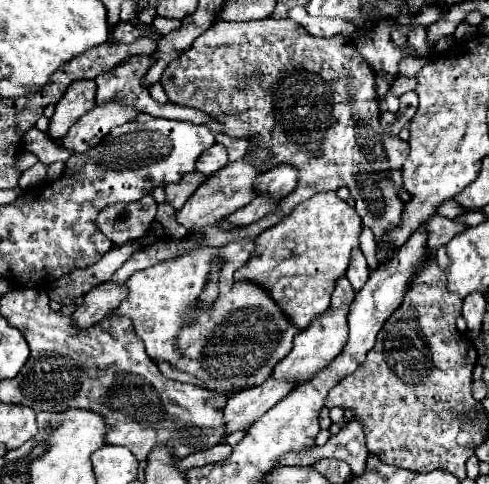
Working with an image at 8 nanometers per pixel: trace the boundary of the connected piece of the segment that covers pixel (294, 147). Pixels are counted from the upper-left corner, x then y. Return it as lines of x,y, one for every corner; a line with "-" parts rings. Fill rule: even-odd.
218,20
206,34
202,34
198,40
194,40
194,46
186,52
182,52
176,60
168,64
168,68
162,74
162,86
168,94
168,100
174,104
182,106
192,106
198,108
210,116
214,116
218,122
226,126
228,136
248,136
252,142
258,146
270,146
272,148
272,158
276,164
292,164
296,166
298,172
298,186
296,190
282,202
276,214
262,218
250,226
236,228
232,232
220,230
215,226
207,226
202,229
205,240
204,244
196,244
190,236
184,236
182,240
160,240
148,246
146,250
134,252
124,266
120,266
112,278
108,280
110,284
122,284
126,282
134,272
152,266
160,260
172,258
172,254
197,248
200,246
220,247
232,238
256,238
262,234
260,228
270,228
282,216
286,216
294,206
300,202
308,200
312,194
322,192
322,190
338,190
340,186
348,186
350,194
356,202
356,212
362,218
362,224
374,232
378,250
390,250
392,246
382,240
382,236
390,230
394,230
400,220
402,220
402,210
404,202
400,200
400,192
404,190
402,186
402,164
408,156
408,142
394,138
386,132
380,130
380,108
378,108
378,98
374,90
374,70
368,68
368,64
362,60
362,56
350,46
350,40
346,38
316,38
308,34
300,24
292,20
240,20
240,22
226,22
-
254,68
258,68
264,74
262,82
250,80
246,90
236,90
236,80
234,76
240,74
250,74

